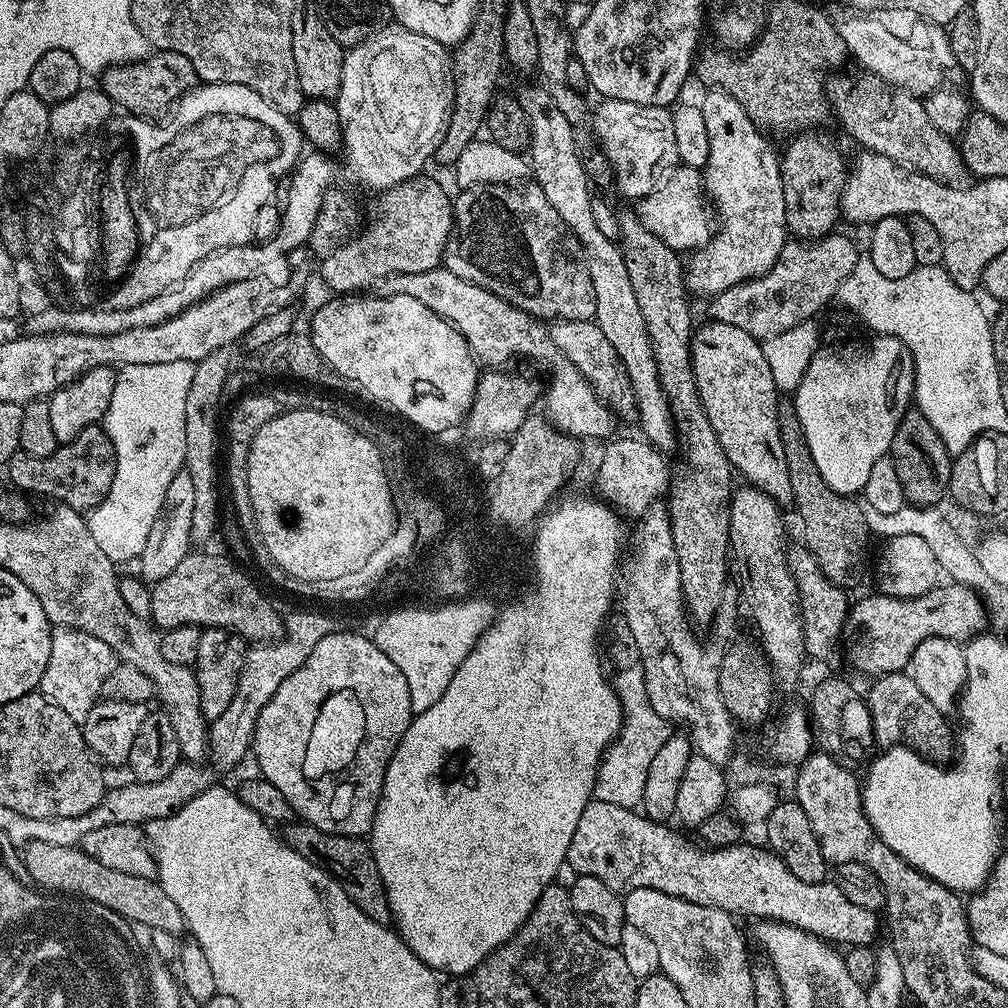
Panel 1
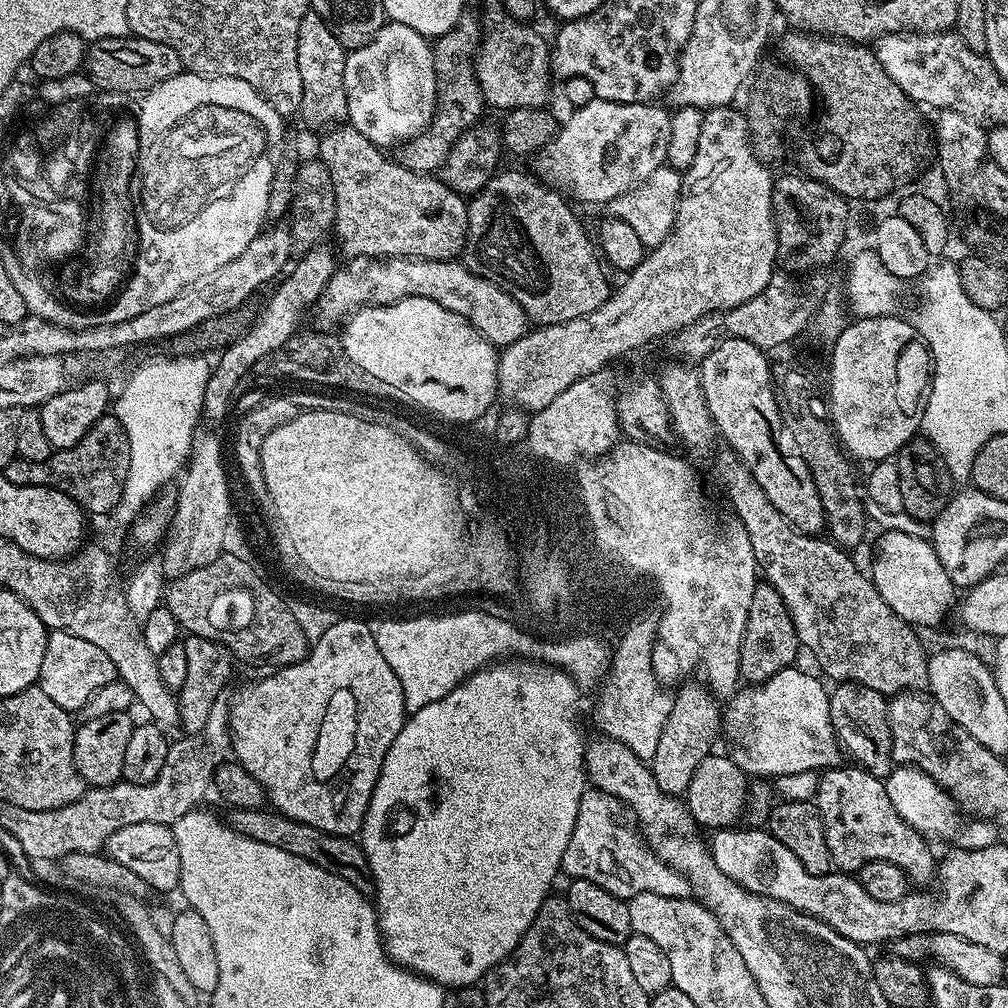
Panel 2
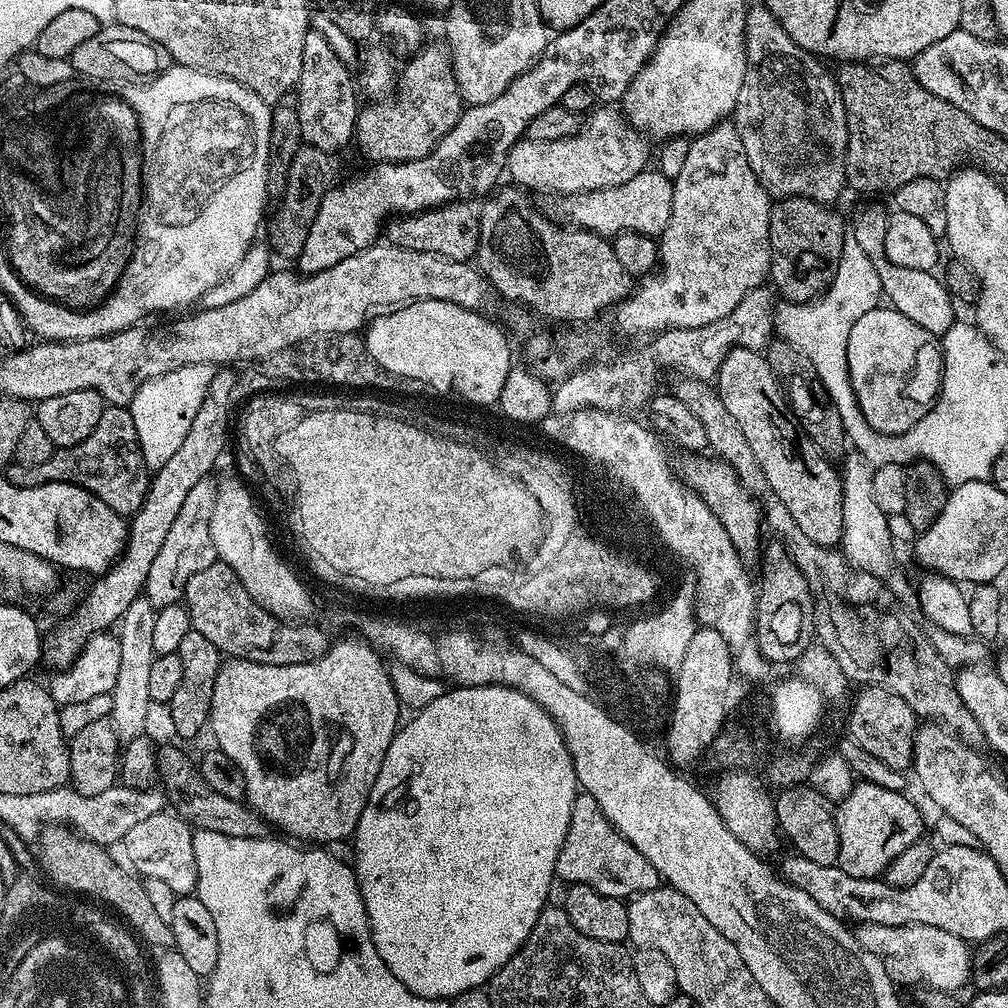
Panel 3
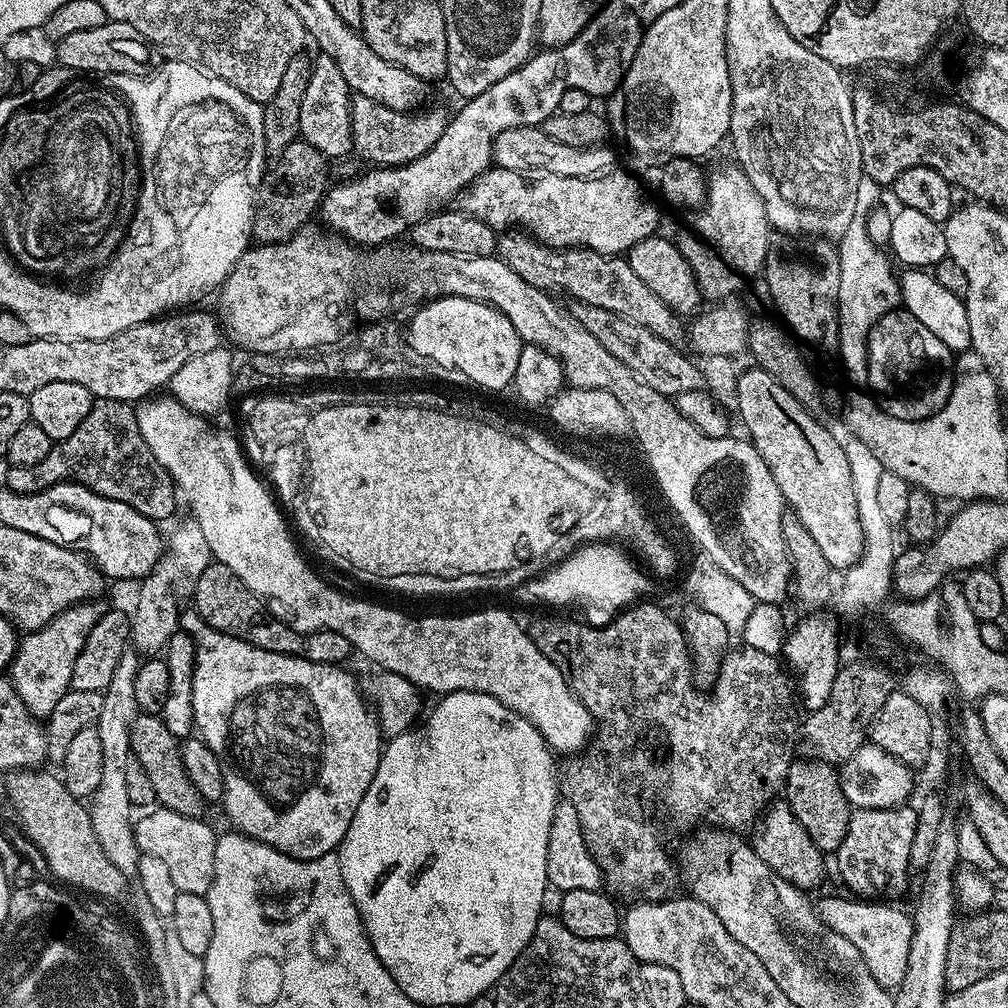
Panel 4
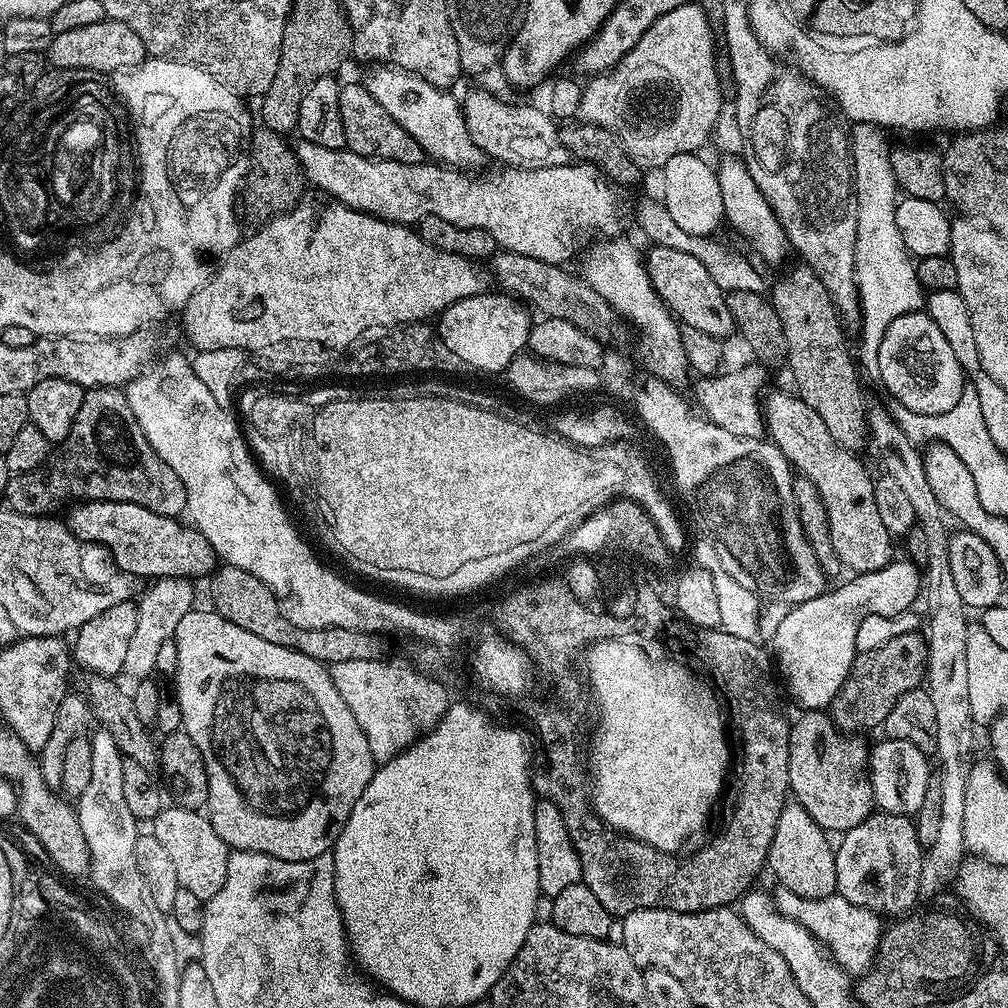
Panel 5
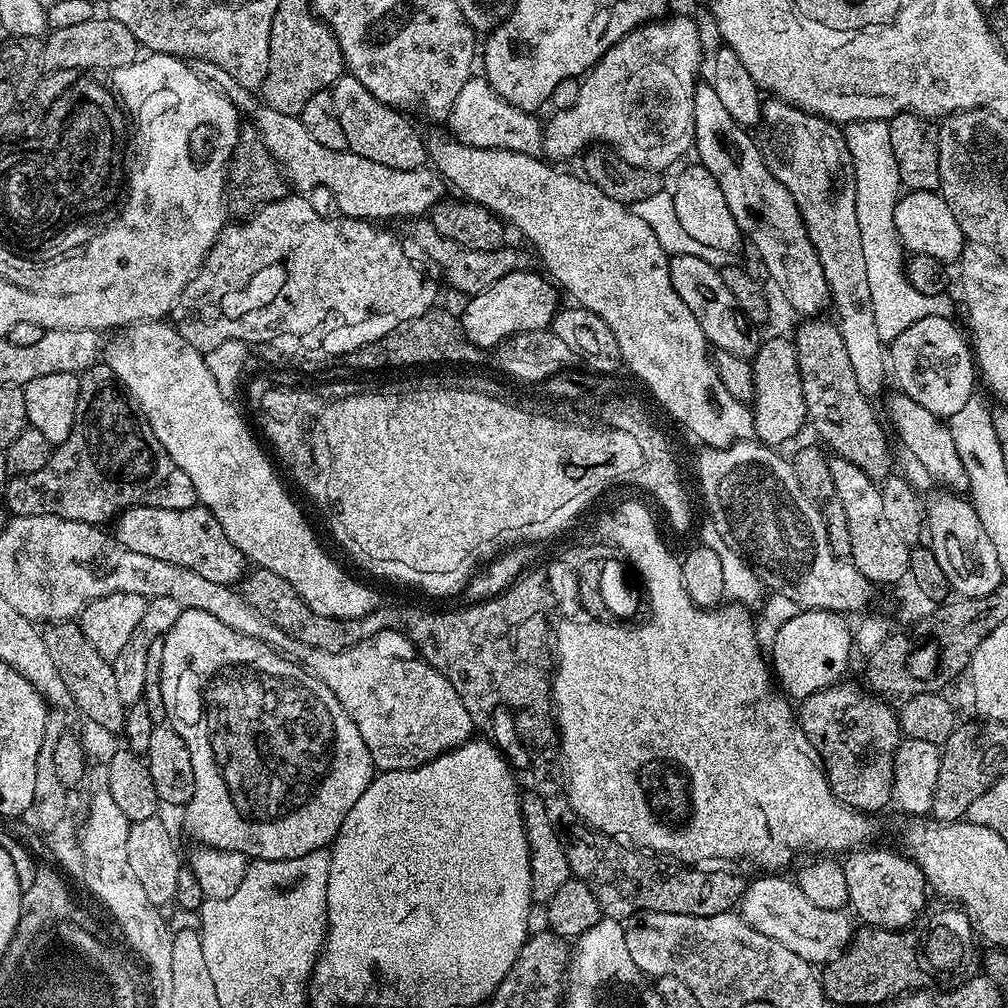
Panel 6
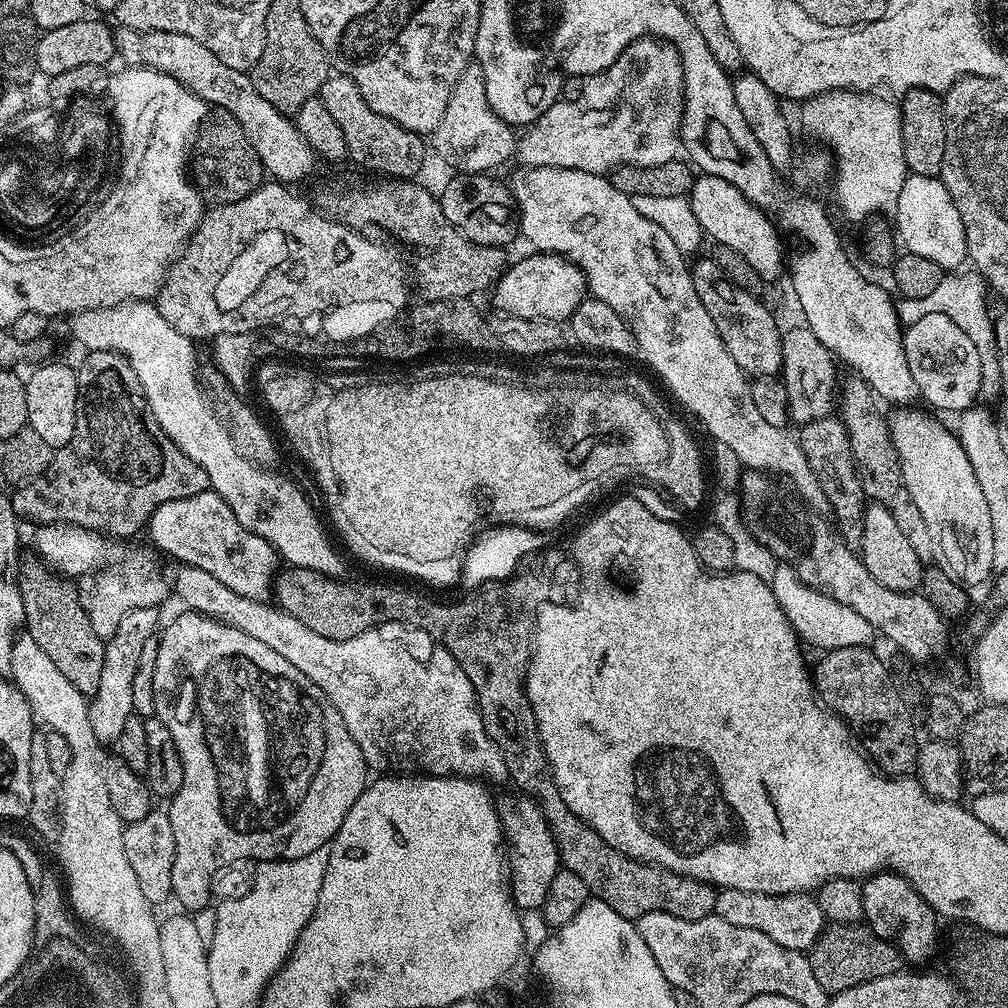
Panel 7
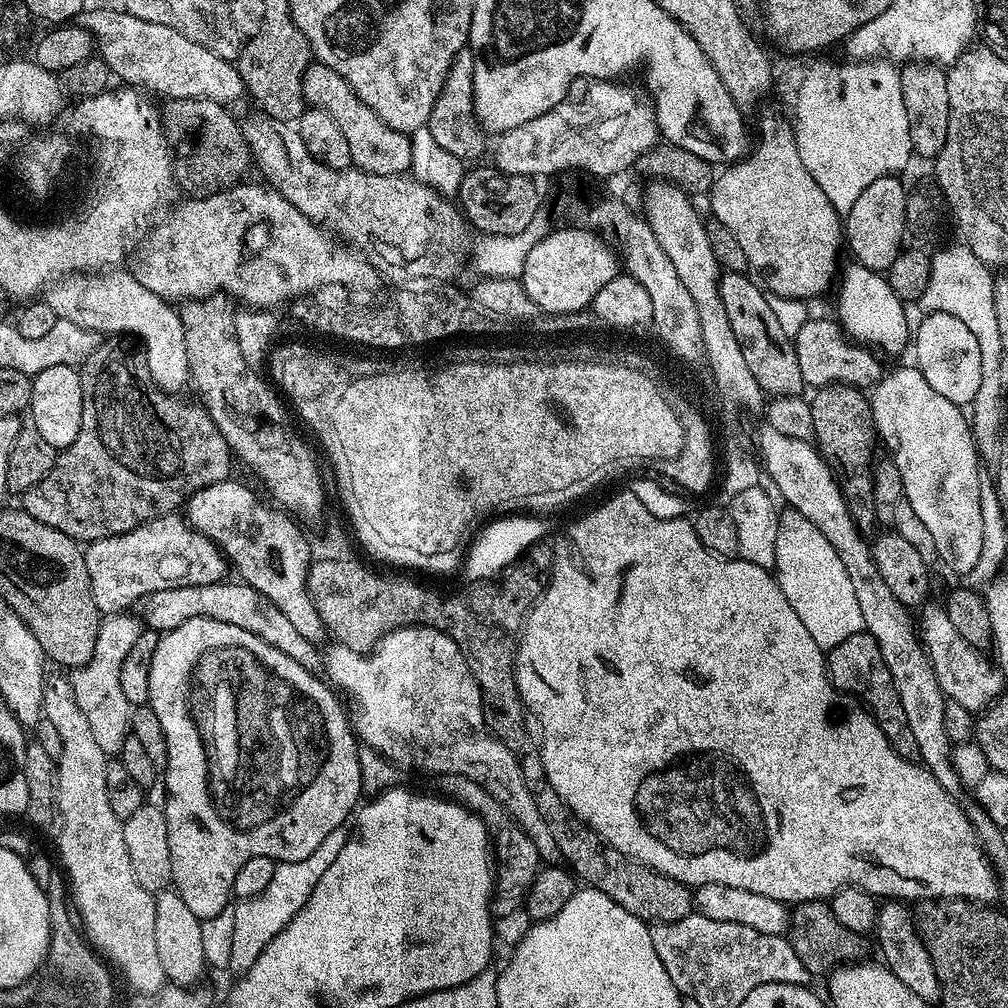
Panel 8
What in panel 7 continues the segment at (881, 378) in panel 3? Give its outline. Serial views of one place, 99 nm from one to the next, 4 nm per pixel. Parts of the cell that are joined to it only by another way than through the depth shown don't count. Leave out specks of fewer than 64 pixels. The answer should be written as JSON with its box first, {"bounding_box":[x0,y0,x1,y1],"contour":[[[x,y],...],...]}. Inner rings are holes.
{"bounding_box":[904,311,982,414],"contour":[[[944,311],[926,314],[926,318],[918,318],[918,322],[904,328],[904,353],[906,366],[910,366],[910,374],[914,378],[914,386],[921,401],[924,399],[926,403],[953,414],[959,414],[977,403],[976,395],[979,397],[982,389],[980,355],[976,349],[976,342],[966,338],[966,334],[962,334],[962,324],[955,324],[950,318],[946,318]]]}

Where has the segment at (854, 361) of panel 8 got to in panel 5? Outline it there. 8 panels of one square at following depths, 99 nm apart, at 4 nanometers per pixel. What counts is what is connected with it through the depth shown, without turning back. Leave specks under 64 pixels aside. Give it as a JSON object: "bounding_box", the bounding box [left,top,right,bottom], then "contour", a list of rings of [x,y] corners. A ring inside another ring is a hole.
{"bounding_box":[695,362,769,439],"contour":[[[755,362],[737,372],[699,377],[695,381],[695,403],[698,408],[700,403],[699,411],[704,419],[722,426],[722,430],[730,430],[730,434],[738,434],[738,438],[761,439],[766,432],[762,393],[765,391],[764,383],[768,380],[768,372],[769,369],[765,365]]]}

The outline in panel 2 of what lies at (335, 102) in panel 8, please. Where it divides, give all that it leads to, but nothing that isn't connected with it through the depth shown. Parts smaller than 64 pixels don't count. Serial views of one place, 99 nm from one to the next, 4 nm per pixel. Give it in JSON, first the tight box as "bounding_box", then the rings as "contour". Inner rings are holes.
{"bounding_box":[398,10,486,174],"contour":[[[466,10],[461,14],[458,22],[451,30],[446,34],[435,37],[432,44],[432,53],[434,54],[436,78],[440,82],[440,88],[436,91],[436,113],[432,115],[432,120],[428,123],[426,131],[419,132],[413,140],[407,140],[399,149],[400,156],[398,155],[398,162],[402,166],[406,166],[415,172],[427,172],[429,174],[443,169],[454,142],[458,142],[458,138],[462,138],[462,134],[468,131],[469,128],[475,128],[481,123],[480,115],[486,112],[486,105],[484,103],[484,95],[480,92],[480,87],[476,81],[476,66],[474,63],[476,52],[480,48],[481,35],[481,17],[477,13],[475,16],[472,10]]]}

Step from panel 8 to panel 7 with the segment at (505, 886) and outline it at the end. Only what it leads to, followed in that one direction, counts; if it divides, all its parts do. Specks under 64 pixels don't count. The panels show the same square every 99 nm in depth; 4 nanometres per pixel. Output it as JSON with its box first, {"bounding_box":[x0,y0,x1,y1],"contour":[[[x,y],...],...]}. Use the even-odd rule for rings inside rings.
{"bounding_box":[495,795,562,910],"contour":[[[515,795],[495,797],[501,827],[509,830],[511,845],[512,842],[516,845],[516,856],[514,852],[514,859],[510,864],[510,876],[514,881],[514,899],[516,907],[521,910],[543,909],[546,894],[550,894],[550,882],[554,882],[554,878],[562,871],[558,846],[554,842],[554,834],[550,834],[548,819],[542,814],[536,801],[531,796]]]}

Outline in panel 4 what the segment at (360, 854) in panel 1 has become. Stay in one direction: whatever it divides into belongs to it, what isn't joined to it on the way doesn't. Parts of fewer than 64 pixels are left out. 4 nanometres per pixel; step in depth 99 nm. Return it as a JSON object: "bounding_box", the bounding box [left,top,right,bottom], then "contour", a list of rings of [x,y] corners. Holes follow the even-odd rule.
{"bounding_box":[130,714,206,818],"contour":[[[140,714],[132,721],[130,730],[132,754],[138,758],[138,762],[142,762],[142,770],[146,770],[146,775],[154,785],[156,804],[177,814],[200,818],[205,815],[203,812],[206,801],[202,794],[198,794],[198,790],[194,790],[194,782],[190,782],[190,774],[186,774],[186,766],[182,766],[181,743],[181,737],[166,730],[166,722],[160,716]]]}

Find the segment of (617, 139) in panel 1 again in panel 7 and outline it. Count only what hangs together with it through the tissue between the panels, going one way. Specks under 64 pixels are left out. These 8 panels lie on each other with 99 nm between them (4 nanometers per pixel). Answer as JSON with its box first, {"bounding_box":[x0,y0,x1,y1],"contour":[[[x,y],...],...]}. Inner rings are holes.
{"bounding_box":[430,62,517,174],"contour":[[[475,62],[462,70],[462,78],[454,86],[454,94],[450,94],[450,102],[446,106],[446,114],[442,114],[442,122],[438,122],[438,130],[434,130],[430,137],[430,144],[436,147],[436,152],[449,164],[456,174],[488,174],[499,164],[516,156],[517,133],[513,125],[507,124],[494,110],[490,110],[490,102],[486,102],[486,82],[482,74],[482,66]]]}

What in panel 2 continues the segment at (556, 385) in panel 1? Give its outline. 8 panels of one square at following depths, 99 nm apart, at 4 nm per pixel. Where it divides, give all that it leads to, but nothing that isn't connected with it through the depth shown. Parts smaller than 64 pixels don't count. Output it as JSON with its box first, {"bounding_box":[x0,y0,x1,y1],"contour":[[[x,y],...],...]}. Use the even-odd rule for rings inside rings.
{"bounding_box":[318,256,530,346],"contour":[[[358,256],[337,267],[323,296],[318,301],[318,312],[324,320],[343,321],[369,304],[393,304],[402,298],[430,298],[454,314],[462,314],[486,339],[497,346],[518,342],[530,330],[524,308],[506,290],[494,282],[474,274],[459,259],[414,260],[403,256],[377,258]]]}

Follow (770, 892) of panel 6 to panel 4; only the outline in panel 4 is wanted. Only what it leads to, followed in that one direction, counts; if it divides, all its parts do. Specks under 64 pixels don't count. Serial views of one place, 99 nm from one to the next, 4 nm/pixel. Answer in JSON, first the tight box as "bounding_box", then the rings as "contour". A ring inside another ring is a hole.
{"bounding_box":[818,896,912,990],"contour":[[[824,896],[820,900],[820,904],[818,900],[818,911],[822,922],[826,922],[826,926],[830,926],[830,930],[834,930],[834,934],[842,934],[842,938],[854,942],[858,954],[862,954],[862,958],[866,962],[870,974],[874,974],[878,986],[889,990],[899,988],[902,978],[906,978],[906,968],[910,958],[910,942],[912,941],[911,915],[907,911],[903,912],[902,909],[894,908],[890,904],[880,904],[884,902],[871,902],[866,898],[850,899],[852,900],[846,900],[840,896]]]}

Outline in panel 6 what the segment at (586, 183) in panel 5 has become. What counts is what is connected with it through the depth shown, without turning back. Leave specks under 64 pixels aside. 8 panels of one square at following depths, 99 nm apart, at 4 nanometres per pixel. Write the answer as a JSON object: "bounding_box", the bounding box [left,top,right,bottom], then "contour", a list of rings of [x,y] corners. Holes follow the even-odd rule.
{"bounding_box":[252,106,445,222],"contour":[[[260,106],[252,120],[256,135],[262,138],[262,142],[266,142],[289,185],[304,194],[312,194],[308,192],[315,188],[325,188],[332,195],[337,208],[335,211],[340,216],[369,222],[396,220],[399,216],[420,218],[431,213],[433,206],[445,199],[445,181],[431,167],[394,170],[390,166],[381,166],[379,162],[370,162],[370,158],[362,158],[353,152],[326,150],[326,146],[320,145],[311,136],[310,130],[302,126],[299,116],[282,114],[267,106]]]}

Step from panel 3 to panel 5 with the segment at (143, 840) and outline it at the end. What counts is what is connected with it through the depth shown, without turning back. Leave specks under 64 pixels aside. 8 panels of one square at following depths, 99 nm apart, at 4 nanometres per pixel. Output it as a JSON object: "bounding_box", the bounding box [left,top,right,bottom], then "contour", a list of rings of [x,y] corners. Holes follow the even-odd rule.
{"bounding_box":[152,806,229,902],"contour":[[[166,806],[152,821],[152,834],[169,853],[177,871],[181,888],[195,896],[196,900],[207,902],[222,890],[229,874],[228,844],[222,842],[213,824],[197,809]]]}

